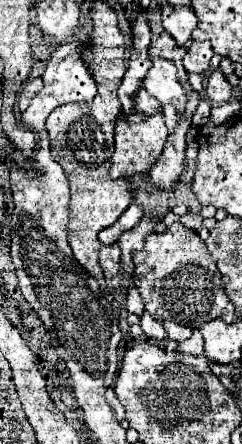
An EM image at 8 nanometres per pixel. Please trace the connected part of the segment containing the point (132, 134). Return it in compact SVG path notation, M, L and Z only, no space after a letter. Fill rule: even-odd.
M134 112L130 116L120 116L116 122L116 148L112 156L110 176L112 178L132 178L136 174L146 174L160 158L164 144L168 138L168 130L164 124L162 114L144 116L140 112Z

